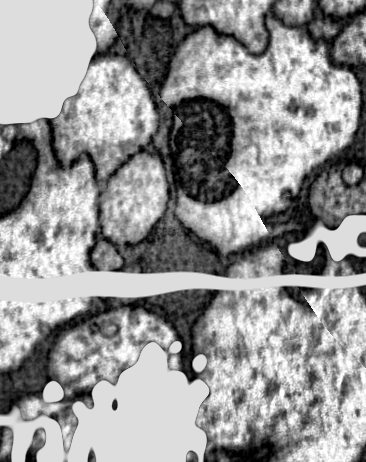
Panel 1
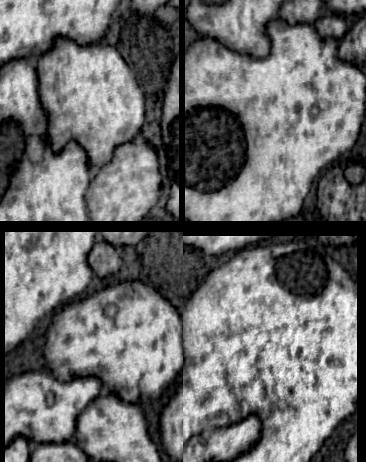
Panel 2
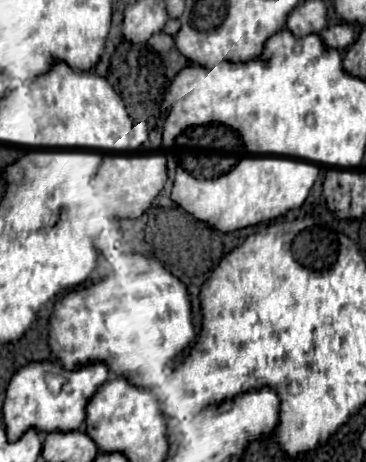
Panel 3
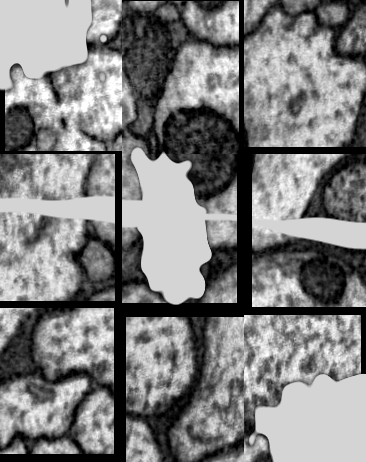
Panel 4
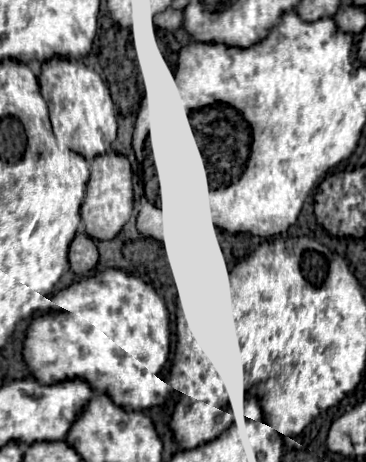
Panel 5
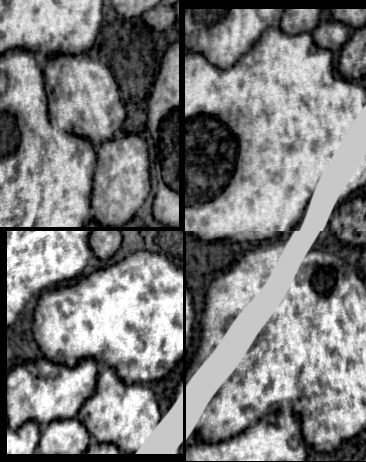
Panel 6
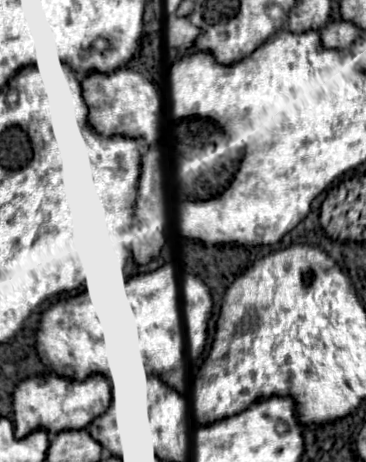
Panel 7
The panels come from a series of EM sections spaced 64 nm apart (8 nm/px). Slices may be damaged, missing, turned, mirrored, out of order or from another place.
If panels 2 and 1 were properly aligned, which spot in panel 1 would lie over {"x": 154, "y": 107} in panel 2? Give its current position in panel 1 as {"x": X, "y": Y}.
{"x": 163, "y": 116}

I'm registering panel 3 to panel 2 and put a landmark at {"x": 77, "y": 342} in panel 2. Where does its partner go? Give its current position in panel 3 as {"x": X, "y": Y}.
{"x": 82, "y": 329}

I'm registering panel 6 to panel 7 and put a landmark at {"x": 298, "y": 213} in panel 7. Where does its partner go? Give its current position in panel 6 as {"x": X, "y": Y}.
{"x": 293, "y": 218}

